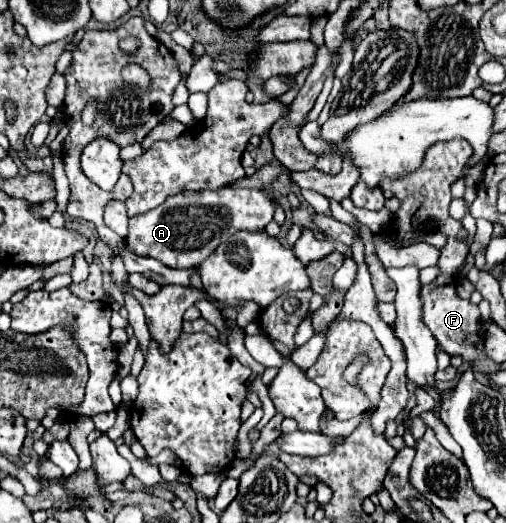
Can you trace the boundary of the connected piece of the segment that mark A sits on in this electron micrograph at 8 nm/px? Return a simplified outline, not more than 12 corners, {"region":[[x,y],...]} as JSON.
{"region":[[261,190],[169,196],[129,218],[127,244],[199,266],[237,230],[263,230]]}

